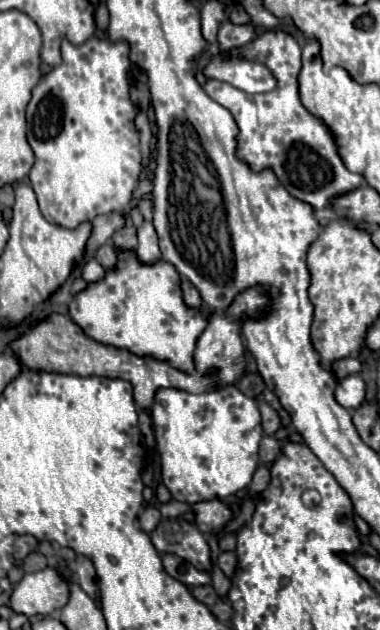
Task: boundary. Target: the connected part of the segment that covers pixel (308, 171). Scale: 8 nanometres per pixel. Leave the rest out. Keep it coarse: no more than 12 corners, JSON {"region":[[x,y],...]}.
{"region":[[259,31],[225,57],[261,63],[273,91],[203,85],[231,111],[237,157],[327,209],[363,185],[299,101],[301,47]]}

